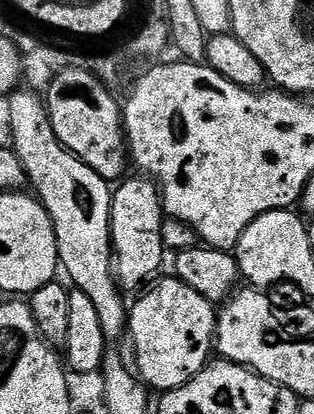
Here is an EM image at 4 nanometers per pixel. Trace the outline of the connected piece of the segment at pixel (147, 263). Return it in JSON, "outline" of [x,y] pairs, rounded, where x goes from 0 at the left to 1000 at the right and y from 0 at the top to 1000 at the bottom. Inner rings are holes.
{"outline":[[[436,420],[427,435],[411,432],[389,432],[360,454],[354,488],[360,645],[376,688],[398,700],[436,693],[446,698],[471,688],[503,664],[497,657],[510,652],[525,618],[532,621],[532,601],[513,563],[513,548],[532,524],[503,447],[449,420]],[[446,686],[462,688],[446,691]]]}

